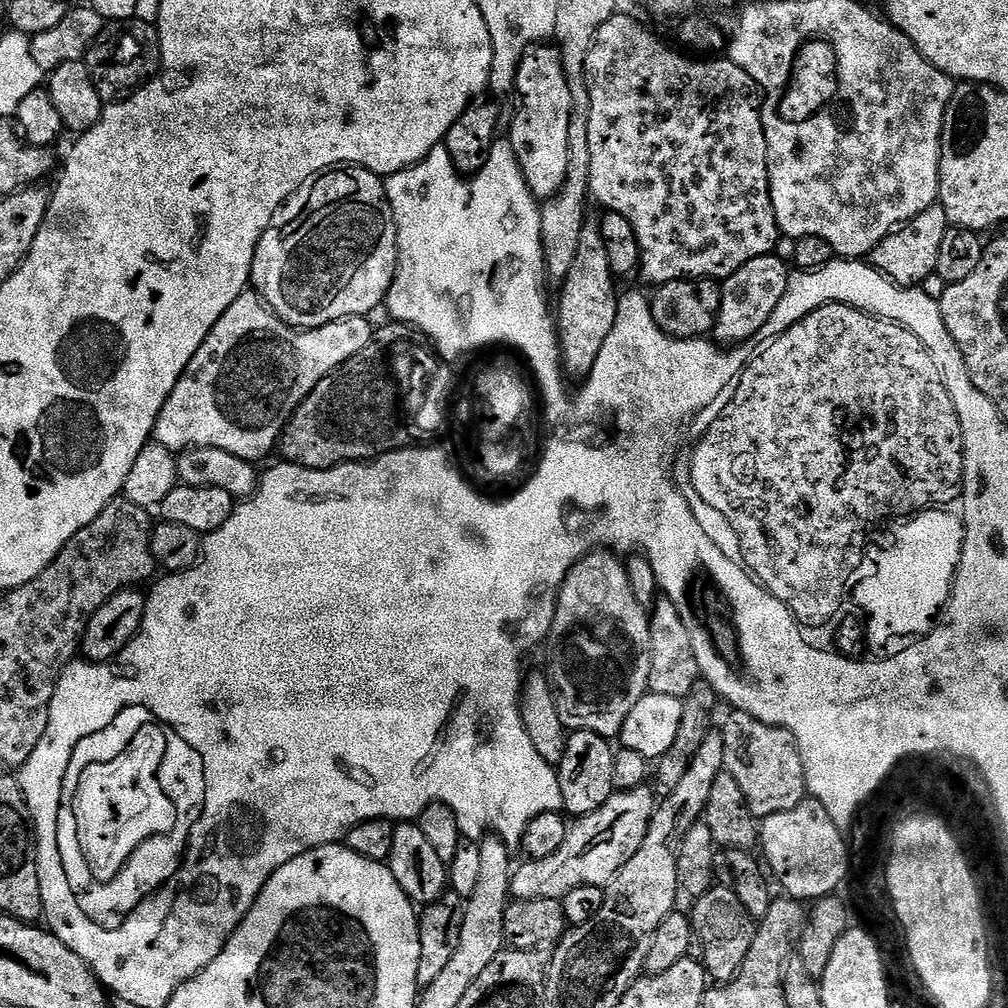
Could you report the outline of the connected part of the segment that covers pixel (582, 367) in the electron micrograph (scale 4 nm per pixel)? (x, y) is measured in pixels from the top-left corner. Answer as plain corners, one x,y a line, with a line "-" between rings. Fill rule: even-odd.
582,246
578,250
578,258
559,285
560,301
555,301
556,334
560,338
560,363
564,366
564,375
569,381
583,382
587,380
590,370
594,370
594,362
598,362
598,354
602,354
602,342
610,334
618,315
618,292
612,289
613,277
588,276
588,268
601,266
599,255
588,256
588,248

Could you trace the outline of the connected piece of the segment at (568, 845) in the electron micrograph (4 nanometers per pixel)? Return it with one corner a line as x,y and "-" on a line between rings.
651,787
629,792
613,791
612,797
589,816
573,819
568,825
566,842
550,858
528,860
512,874
512,896
518,900
558,900
580,884
607,886
616,879
618,870
638,854
638,846
648,833
652,814
658,803

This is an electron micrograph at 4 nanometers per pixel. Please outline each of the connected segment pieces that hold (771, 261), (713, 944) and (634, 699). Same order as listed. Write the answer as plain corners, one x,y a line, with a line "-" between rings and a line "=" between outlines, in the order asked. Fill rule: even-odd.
773,254
754,258
746,262
734,274
730,274
723,281
720,290
720,309
716,315
716,327
714,329
715,343
721,346
735,346
752,340
766,322
770,322
770,314
782,302
782,294
786,294
790,268
779,256
=
714,886
706,894
695,897
696,904
690,911
695,939
702,946
702,963
709,977
716,982
732,980
750,954
750,942
754,942
757,921
738,902
738,894
732,886
=
608,550
590,552
584,559
578,561
578,563
572,567
570,574
566,574
564,585
560,587
560,597
556,600
556,613
554,614
552,635
550,637
552,649
548,652
548,668
546,667
546,675
552,682
554,698
558,702
558,714
562,714
562,722
565,728
577,732
593,732
599,736
607,736
609,738
619,737
626,718
630,718
630,710
634,710
634,706
638,706
638,702
641,698
649,693
650,658
652,657
652,651
650,650
651,625
652,622
649,611
641,606
638,602
638,598
634,598
634,589
630,586
628,569
625,561
621,559
619,555
613,554

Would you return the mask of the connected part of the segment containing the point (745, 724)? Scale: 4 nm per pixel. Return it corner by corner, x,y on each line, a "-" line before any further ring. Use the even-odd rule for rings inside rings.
733,711
731,715
722,725
724,771
737,780
742,794
746,794
746,806
750,806
753,816
757,818
782,814
782,810
794,810
794,806
806,799
808,790
802,754
794,734
785,728
758,722
758,718
745,712

